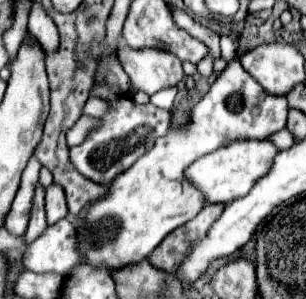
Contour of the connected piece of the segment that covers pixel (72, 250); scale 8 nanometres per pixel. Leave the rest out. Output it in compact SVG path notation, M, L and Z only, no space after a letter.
M62 218L56 224L46 226L46 232L26 246L22 262L26 270L32 272L56 272L66 276L82 262L82 256L76 248L76 230L72 222Z

